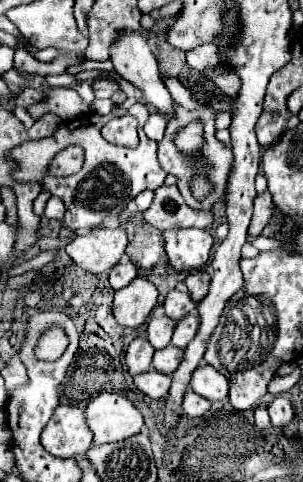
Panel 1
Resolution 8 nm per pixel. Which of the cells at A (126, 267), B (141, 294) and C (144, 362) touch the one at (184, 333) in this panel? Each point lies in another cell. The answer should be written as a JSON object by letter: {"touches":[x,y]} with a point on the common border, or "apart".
{"A":"apart","B":"apart","C":"apart"}

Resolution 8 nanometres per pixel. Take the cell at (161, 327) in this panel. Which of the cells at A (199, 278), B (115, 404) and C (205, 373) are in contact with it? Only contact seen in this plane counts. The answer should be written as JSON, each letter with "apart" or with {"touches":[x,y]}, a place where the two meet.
{"A":"apart","B":"apart","C":"apart"}

